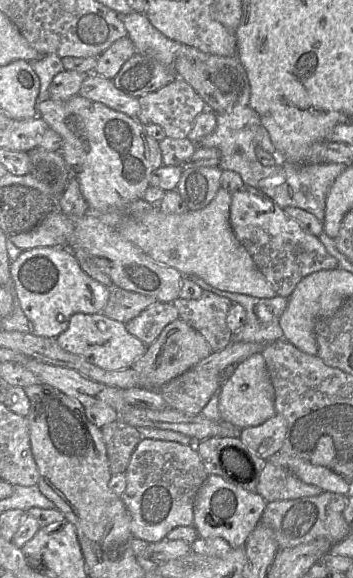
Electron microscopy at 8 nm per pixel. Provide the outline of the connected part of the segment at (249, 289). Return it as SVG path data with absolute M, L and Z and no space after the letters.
M220 187L206 207L181 214L165 214L154 205L143 216L122 219L116 230L153 260L177 269L184 277L197 276L210 286L227 292L273 298L277 293L232 230L231 195Z

